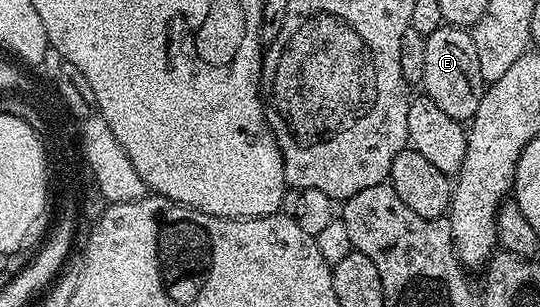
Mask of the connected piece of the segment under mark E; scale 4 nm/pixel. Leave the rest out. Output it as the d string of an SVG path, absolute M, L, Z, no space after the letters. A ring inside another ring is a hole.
M442 25L436 32L425 35L424 76L421 85L426 86L425 97L436 100L436 105L457 122L465 123L474 117L484 83L480 76L480 63L476 61L476 44L469 29L460 26Z

